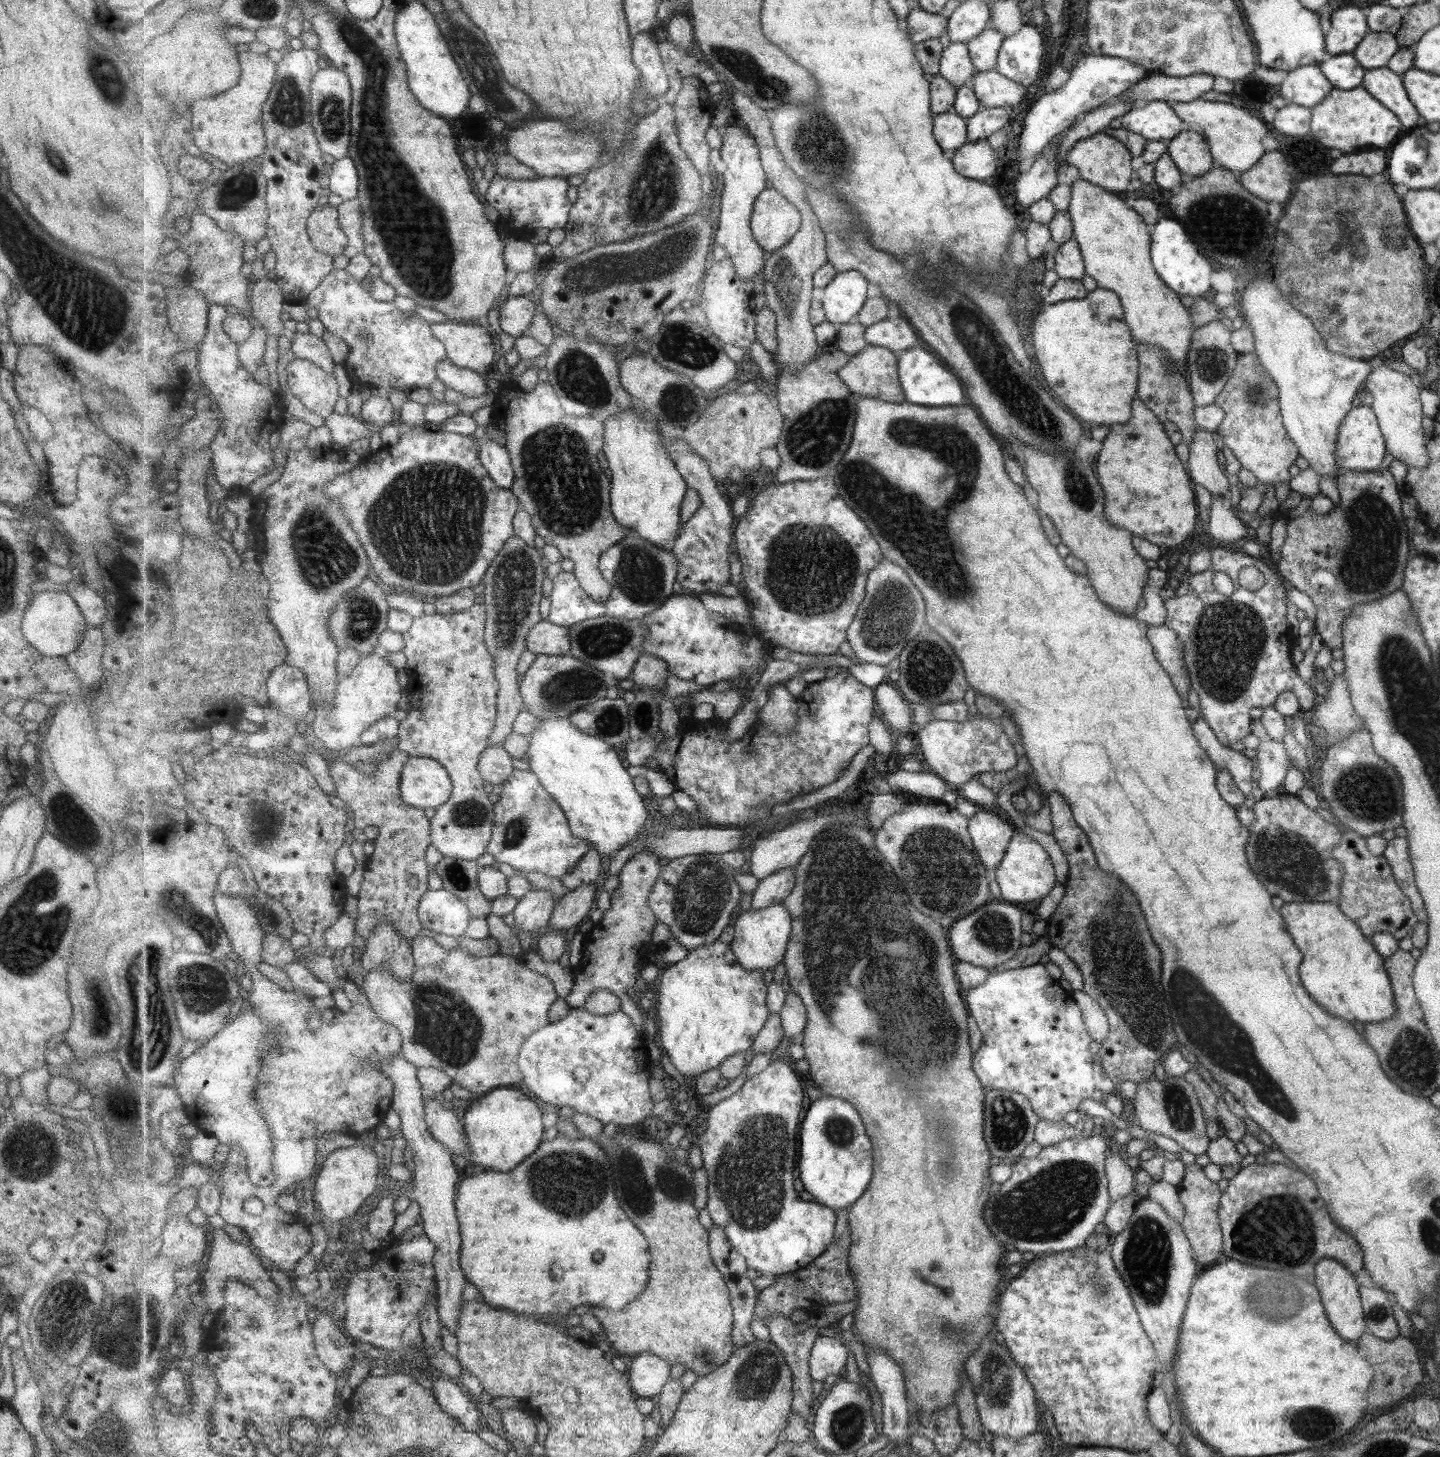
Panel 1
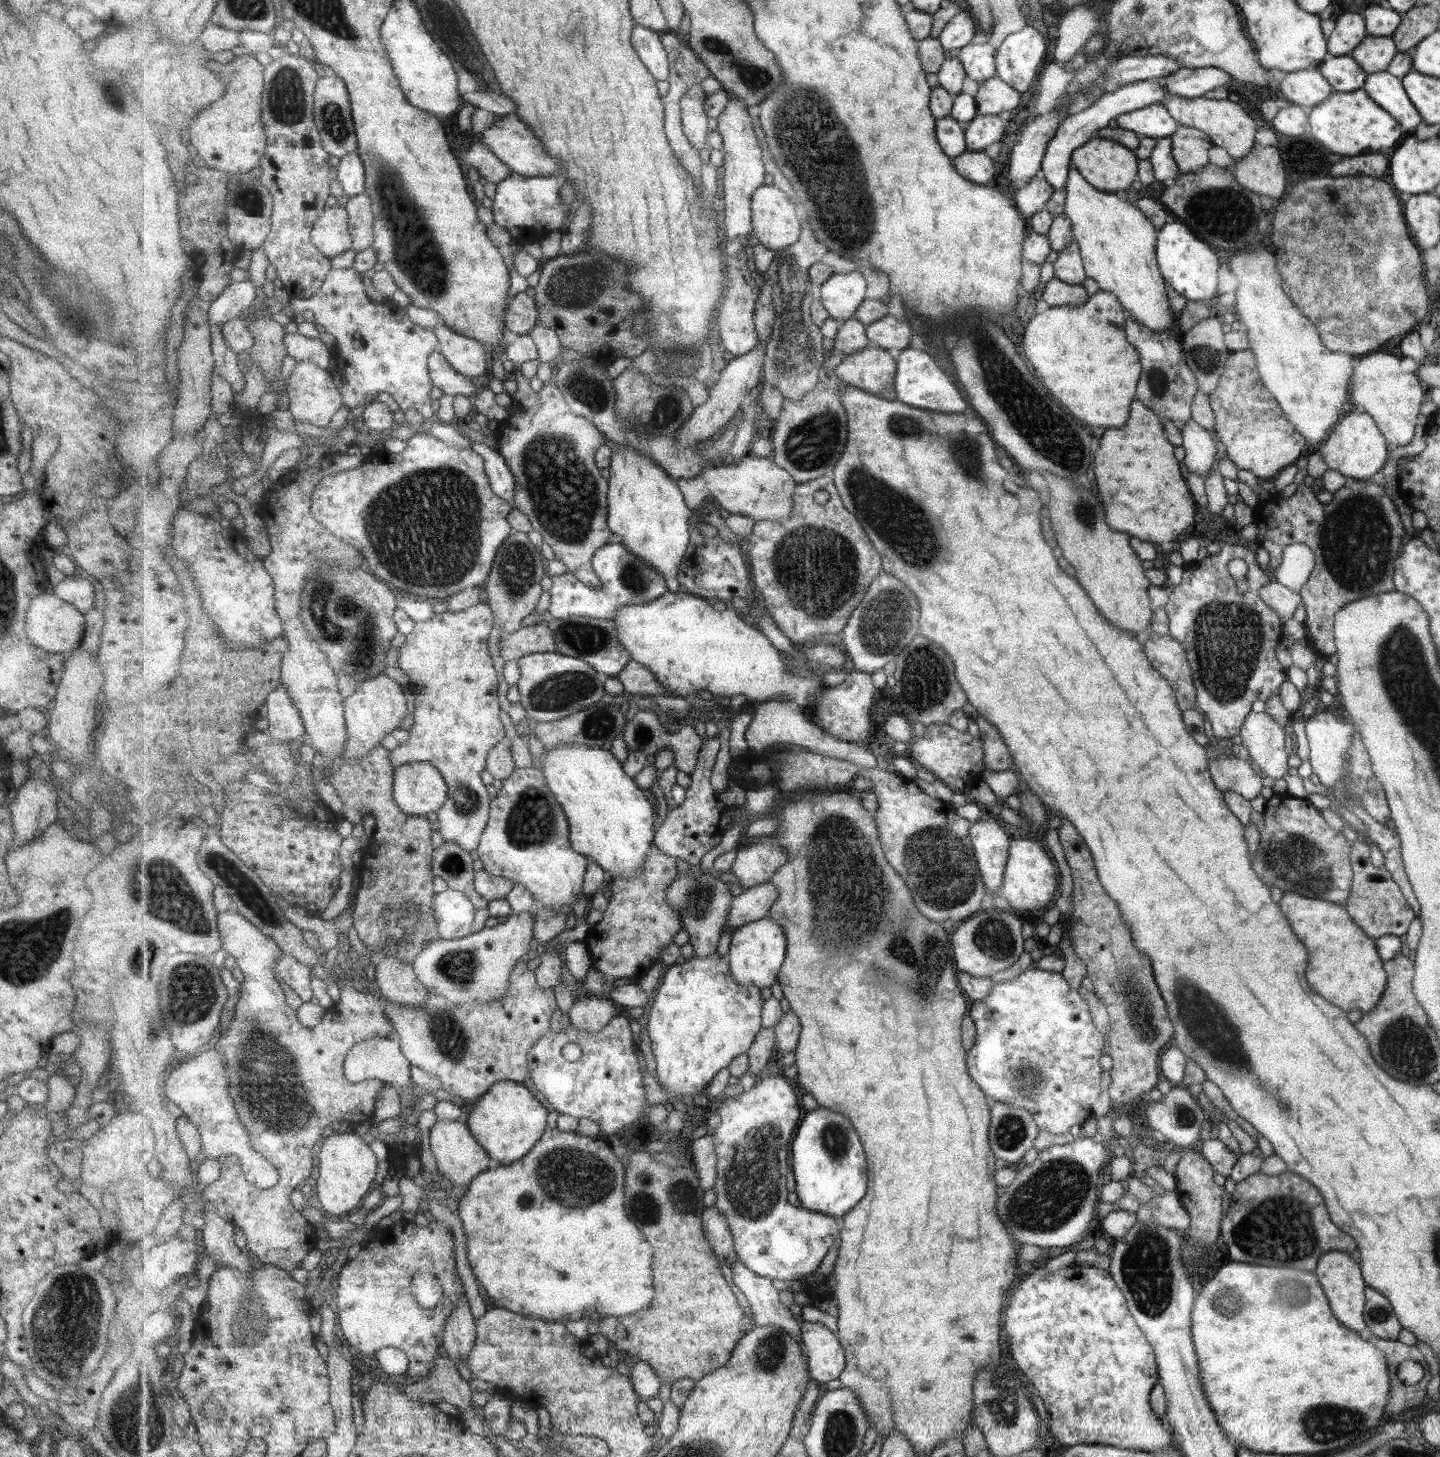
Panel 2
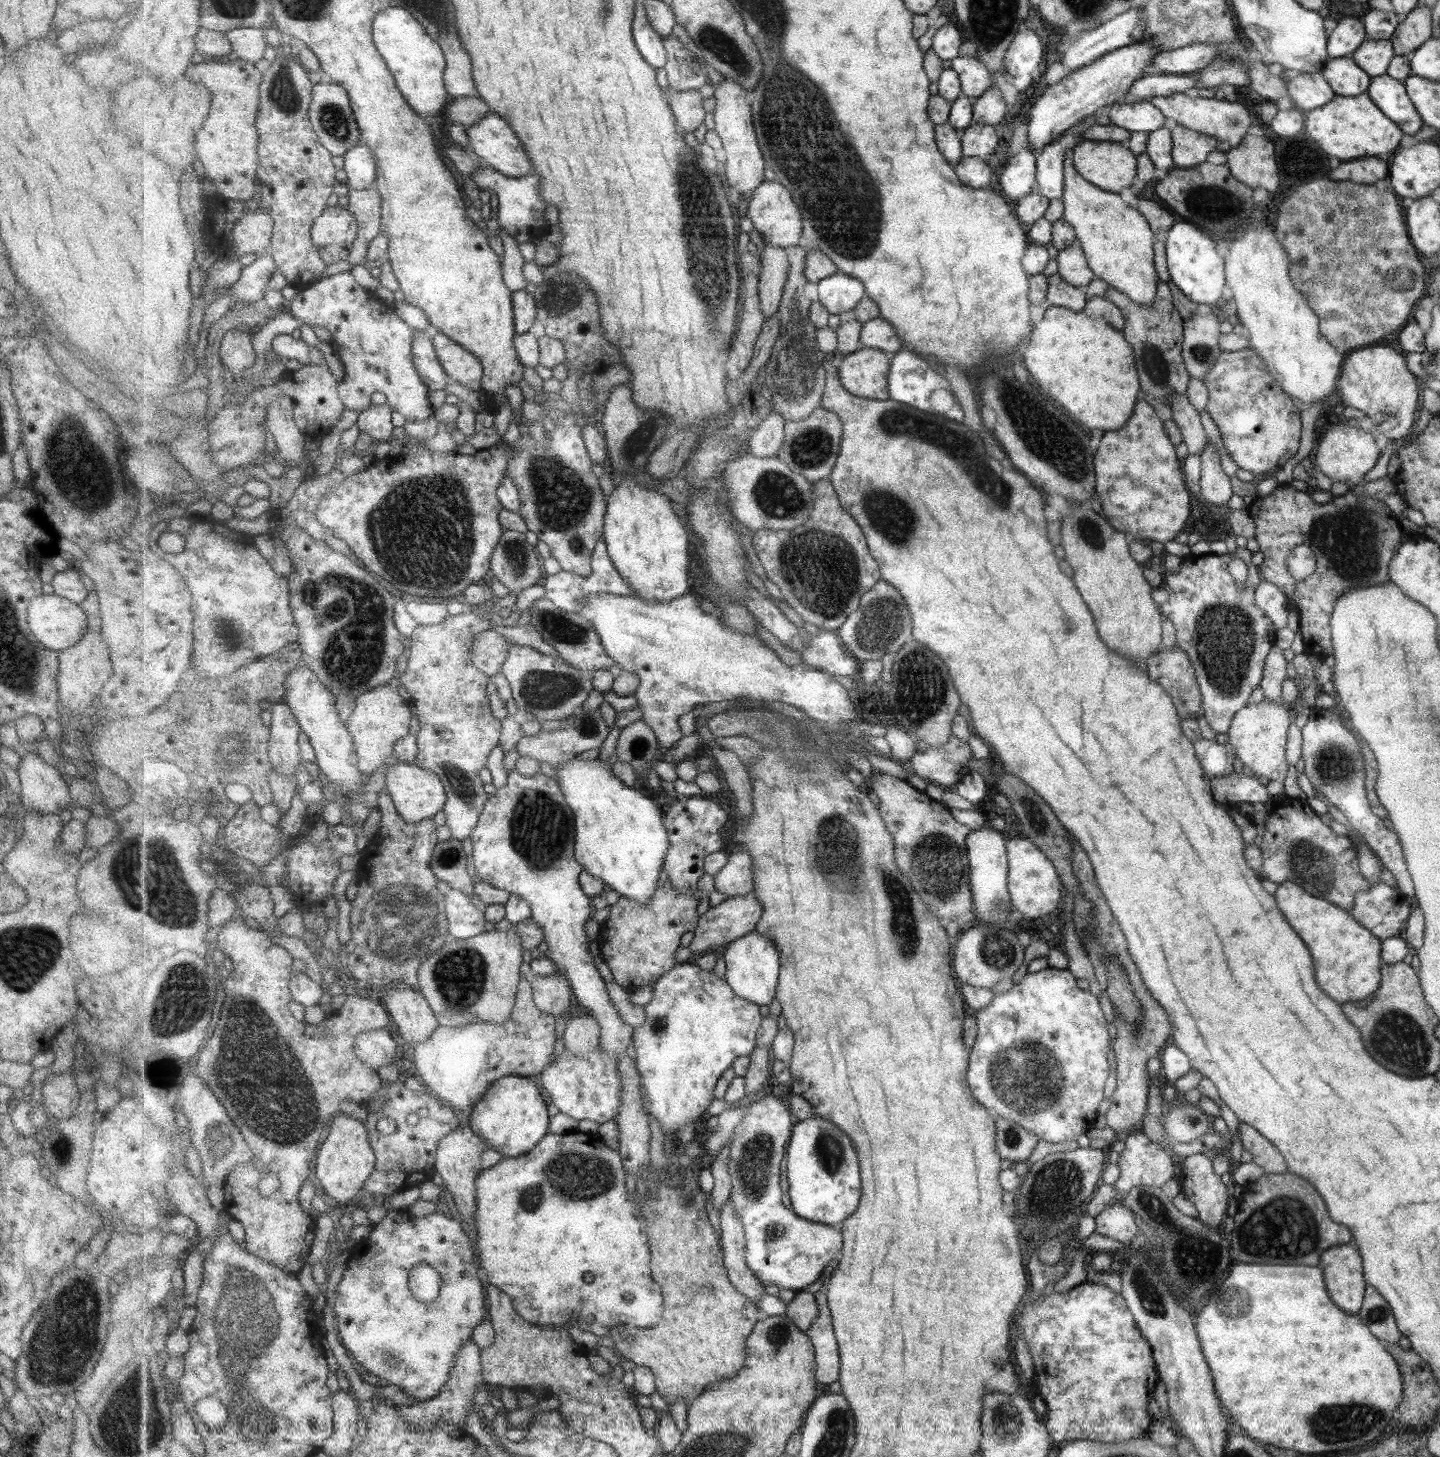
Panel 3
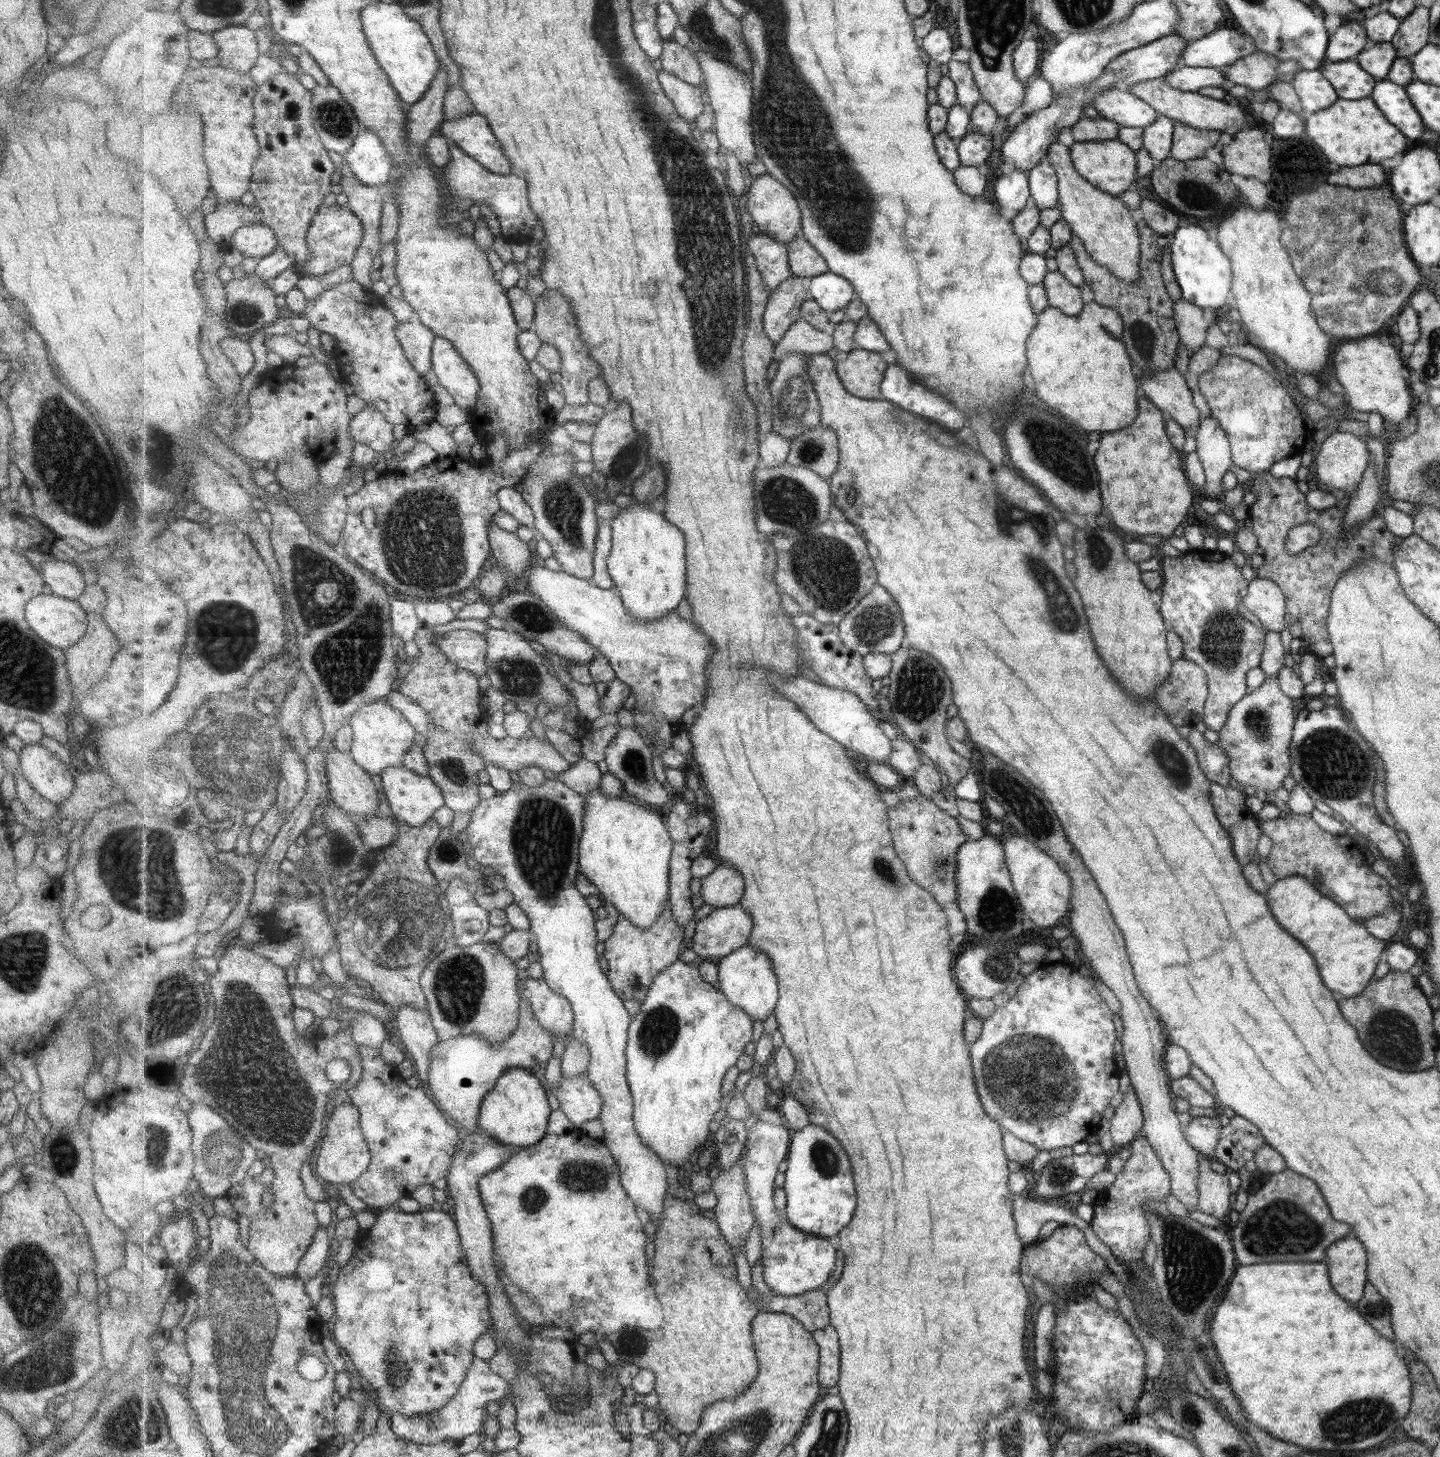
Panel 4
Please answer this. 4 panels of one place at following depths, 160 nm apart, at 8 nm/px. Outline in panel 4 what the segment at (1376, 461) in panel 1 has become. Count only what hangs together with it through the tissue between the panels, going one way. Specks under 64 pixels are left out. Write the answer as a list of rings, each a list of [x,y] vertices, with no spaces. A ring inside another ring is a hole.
[[[1336,431],[1321,444],[1314,459],[1314,472],[1323,486],[1350,494],[1362,480],[1369,458],[1363,440]]]

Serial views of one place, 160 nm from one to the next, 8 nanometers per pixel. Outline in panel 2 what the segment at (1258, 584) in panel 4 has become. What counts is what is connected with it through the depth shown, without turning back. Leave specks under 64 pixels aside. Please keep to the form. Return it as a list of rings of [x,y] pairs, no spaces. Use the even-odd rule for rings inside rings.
[[[1272,579],[1258,590],[1258,596],[1269,608],[1278,613],[1283,624],[1292,618],[1295,607],[1301,601],[1299,593],[1295,594],[1287,590],[1282,584]]]

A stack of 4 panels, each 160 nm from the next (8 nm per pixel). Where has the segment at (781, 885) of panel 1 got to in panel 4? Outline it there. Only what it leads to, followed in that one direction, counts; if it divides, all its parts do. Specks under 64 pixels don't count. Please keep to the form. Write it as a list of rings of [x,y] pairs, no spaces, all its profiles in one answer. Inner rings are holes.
[[[741,903],[719,908],[698,922],[691,948],[697,953],[698,961],[706,961],[709,958],[723,959],[749,944],[753,928],[753,917],[745,911]]]

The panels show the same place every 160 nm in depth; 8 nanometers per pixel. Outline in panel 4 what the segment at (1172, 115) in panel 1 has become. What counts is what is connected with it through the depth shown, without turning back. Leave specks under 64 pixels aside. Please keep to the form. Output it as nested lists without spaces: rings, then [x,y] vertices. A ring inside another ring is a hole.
[[[1122,87],[1099,91],[1092,96],[1092,105],[1099,117],[1131,128],[1145,128],[1157,116],[1151,105]]]

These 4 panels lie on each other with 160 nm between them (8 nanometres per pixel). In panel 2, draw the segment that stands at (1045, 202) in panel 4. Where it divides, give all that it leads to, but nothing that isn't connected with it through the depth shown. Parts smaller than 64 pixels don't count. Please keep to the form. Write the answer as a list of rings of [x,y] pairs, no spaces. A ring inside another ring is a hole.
[[[1138,80],[1126,85],[1121,85],[1113,90],[1103,90],[1094,102],[1087,108],[1074,114],[1065,115],[1058,124],[1053,136],[1048,140],[1045,147],[1040,169],[1043,177],[1053,191],[1064,190],[1064,184],[1068,174],[1068,164],[1073,150],[1089,139],[1097,137],[1097,131],[1105,128],[1109,120],[1114,119],[1119,114],[1143,108],[1144,106],[1160,103],[1165,98],[1166,90],[1156,80]]]

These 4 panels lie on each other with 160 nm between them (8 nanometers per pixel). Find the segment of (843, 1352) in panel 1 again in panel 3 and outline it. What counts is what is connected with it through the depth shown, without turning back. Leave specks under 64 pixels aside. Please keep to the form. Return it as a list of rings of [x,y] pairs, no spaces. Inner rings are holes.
[[[824,1288],[816,1293],[820,1304],[820,1315],[811,1330],[807,1332],[807,1336],[815,1346],[817,1380],[828,1385],[840,1380],[842,1361],[838,1338],[834,1330],[834,1316],[826,1292]]]

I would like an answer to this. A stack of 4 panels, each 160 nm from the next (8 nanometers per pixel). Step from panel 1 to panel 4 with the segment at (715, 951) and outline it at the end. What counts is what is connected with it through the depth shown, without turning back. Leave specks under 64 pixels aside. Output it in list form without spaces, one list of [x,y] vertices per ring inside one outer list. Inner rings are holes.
[[[677,958],[677,962],[663,970],[662,974],[653,980],[653,985],[649,988],[647,1000],[640,1003],[639,1009],[635,1017],[631,1020],[630,1035],[628,1040],[627,1060],[628,1060],[628,1080],[634,1096],[634,1121],[635,1129],[642,1138],[642,1141],[656,1152],[662,1161],[667,1165],[675,1165],[682,1173],[682,1165],[689,1162],[689,1158],[693,1158],[693,1154],[698,1154],[702,1150],[703,1144],[707,1142],[707,1138],[711,1136],[711,1122],[715,1120],[715,1114],[719,1112],[721,1104],[723,1104],[724,1094],[722,1093],[723,1083],[726,1079],[730,1068],[738,1063],[738,1060],[745,1054],[745,1046],[747,1042],[753,1040],[753,1020],[746,1012],[737,1008],[723,993],[723,990],[715,990],[715,986],[707,983],[698,966],[691,966],[691,963],[684,962]]]

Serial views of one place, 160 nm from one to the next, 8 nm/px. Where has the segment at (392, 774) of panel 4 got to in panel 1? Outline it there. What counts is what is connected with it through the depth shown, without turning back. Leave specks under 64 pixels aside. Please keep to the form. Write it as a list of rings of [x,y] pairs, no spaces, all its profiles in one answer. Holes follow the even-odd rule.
[[[408,758],[401,775],[400,791],[407,804],[421,810],[436,810],[449,802],[454,784],[450,772],[438,760]]]

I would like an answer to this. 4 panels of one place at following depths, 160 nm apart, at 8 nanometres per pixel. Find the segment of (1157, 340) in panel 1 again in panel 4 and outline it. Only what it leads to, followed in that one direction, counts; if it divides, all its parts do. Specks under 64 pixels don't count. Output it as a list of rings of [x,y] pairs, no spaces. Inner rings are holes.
[[[1057,140],[1047,147],[1046,160],[1055,172],[1057,205],[1060,218],[1071,229],[1073,235],[1081,240],[1085,250],[1095,262],[1109,269],[1116,277],[1126,283],[1134,283],[1138,275],[1139,237],[1135,214],[1109,193],[1103,193],[1079,174],[1070,159],[1067,146]]]

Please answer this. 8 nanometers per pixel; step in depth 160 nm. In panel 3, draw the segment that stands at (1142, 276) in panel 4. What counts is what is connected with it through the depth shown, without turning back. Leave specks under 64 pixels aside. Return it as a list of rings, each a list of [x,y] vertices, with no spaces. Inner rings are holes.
[[[1159,281],[1152,303],[1147,305],[1137,304],[1125,294],[1107,287],[1102,296],[1105,300],[1115,304],[1124,318],[1123,336],[1130,341],[1135,359],[1135,369],[1139,374],[1139,385],[1143,392],[1153,399],[1153,408],[1157,410],[1163,420],[1171,416],[1167,410],[1167,398],[1171,394],[1185,396],[1187,382],[1190,374],[1186,372],[1185,362],[1182,360],[1182,318],[1172,305],[1172,296],[1166,283]]]

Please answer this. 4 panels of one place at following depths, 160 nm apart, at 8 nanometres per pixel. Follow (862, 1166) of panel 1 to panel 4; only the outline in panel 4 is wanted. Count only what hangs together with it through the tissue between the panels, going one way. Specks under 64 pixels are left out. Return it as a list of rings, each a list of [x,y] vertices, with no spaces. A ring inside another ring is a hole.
[[[811,1124],[792,1135],[784,1192],[787,1196],[785,1218],[801,1232],[830,1240],[840,1248],[840,1232],[851,1224],[858,1207],[858,1192],[850,1156],[835,1136]]]

